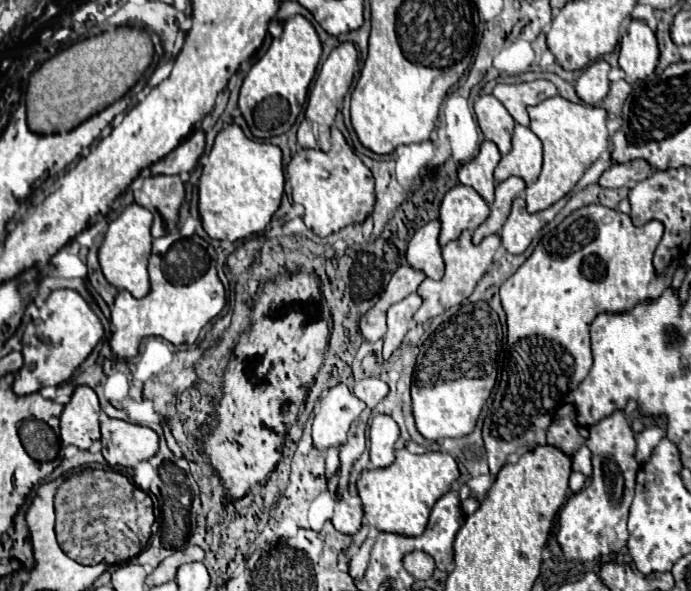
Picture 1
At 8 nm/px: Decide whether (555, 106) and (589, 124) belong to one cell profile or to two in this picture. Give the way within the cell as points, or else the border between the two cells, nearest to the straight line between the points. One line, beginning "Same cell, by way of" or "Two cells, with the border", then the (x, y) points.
Same cell, by way of (588, 125)

